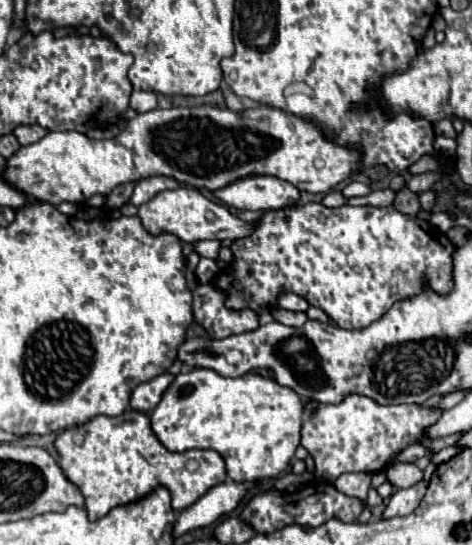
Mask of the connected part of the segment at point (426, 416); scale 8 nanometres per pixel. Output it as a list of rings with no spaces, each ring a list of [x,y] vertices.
[[[352,394],[340,404],[318,404],[316,412],[302,424],[302,446],[316,462],[314,478],[334,484],[344,472],[380,472],[402,448],[420,442],[422,430],[440,418],[440,410],[422,406],[380,406],[366,396]]]

